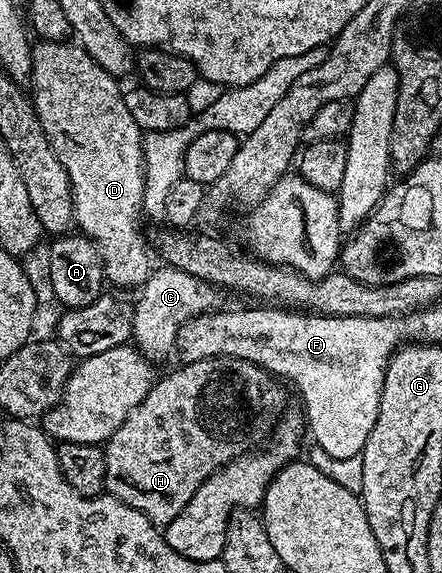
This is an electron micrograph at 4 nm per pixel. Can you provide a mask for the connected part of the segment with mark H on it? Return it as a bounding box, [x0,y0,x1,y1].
[104,358,288,528]

